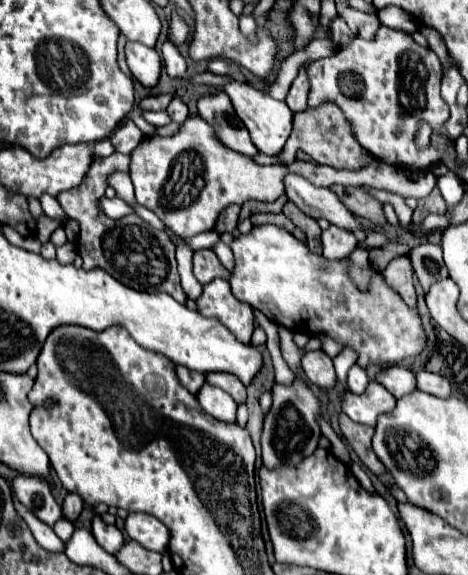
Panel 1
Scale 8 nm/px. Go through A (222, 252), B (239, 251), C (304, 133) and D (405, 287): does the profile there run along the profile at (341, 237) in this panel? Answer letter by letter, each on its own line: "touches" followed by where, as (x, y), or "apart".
A: apart
B: touches (332, 259)
C: apart
D: apart

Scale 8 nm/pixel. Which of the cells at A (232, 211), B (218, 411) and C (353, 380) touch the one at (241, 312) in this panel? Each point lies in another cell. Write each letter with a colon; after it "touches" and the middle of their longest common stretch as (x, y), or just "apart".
A: apart
B: apart
C: apart

